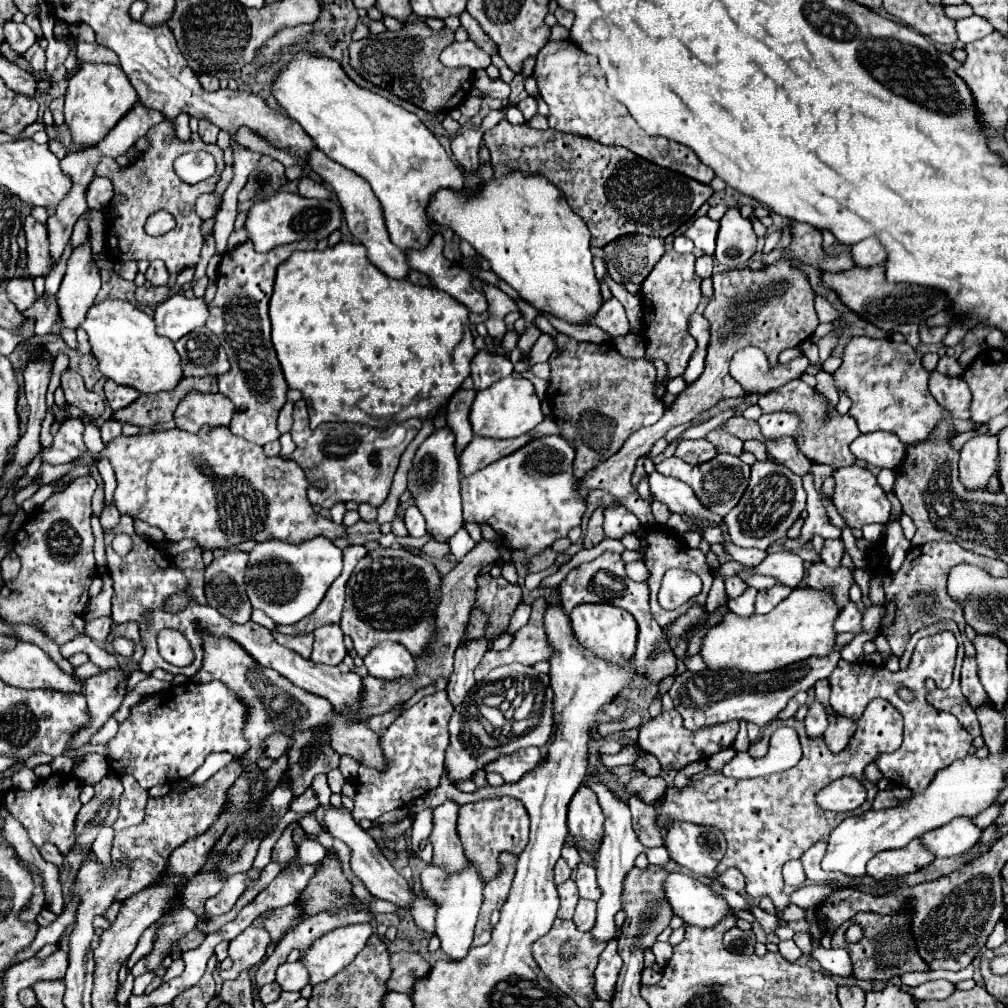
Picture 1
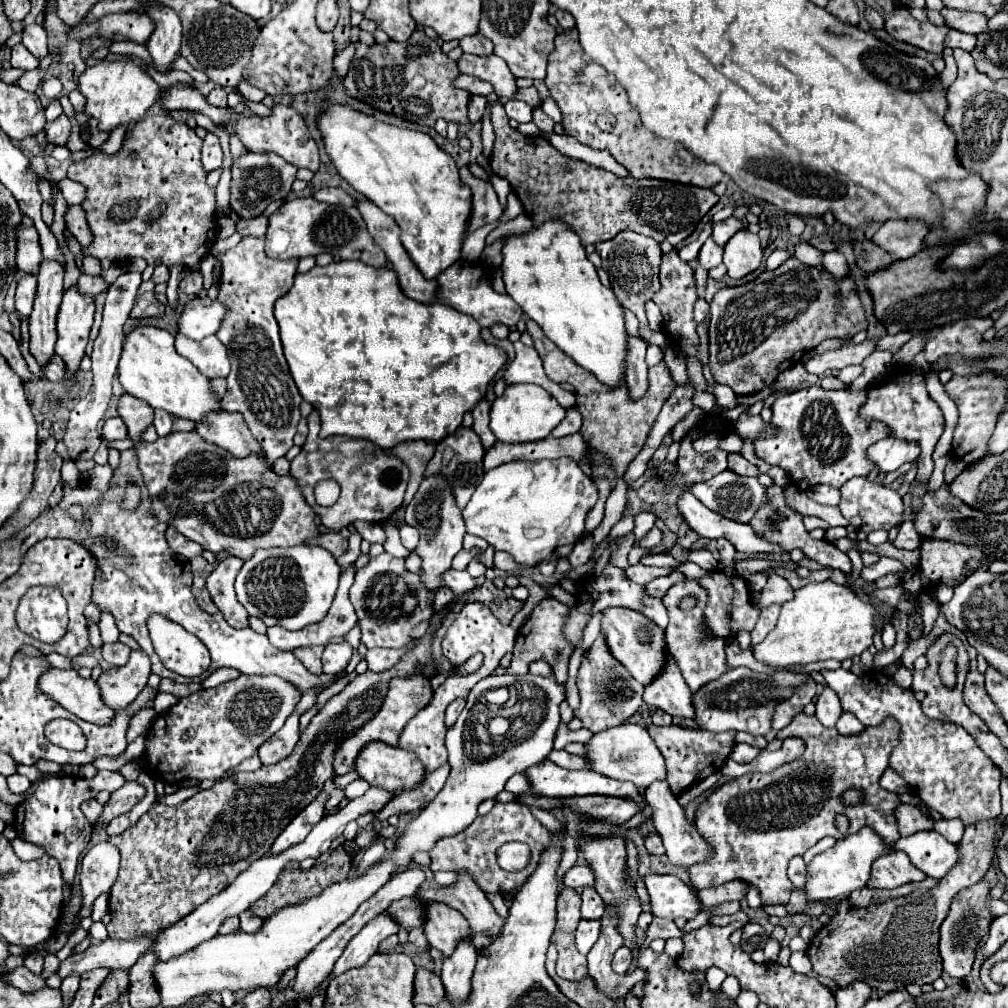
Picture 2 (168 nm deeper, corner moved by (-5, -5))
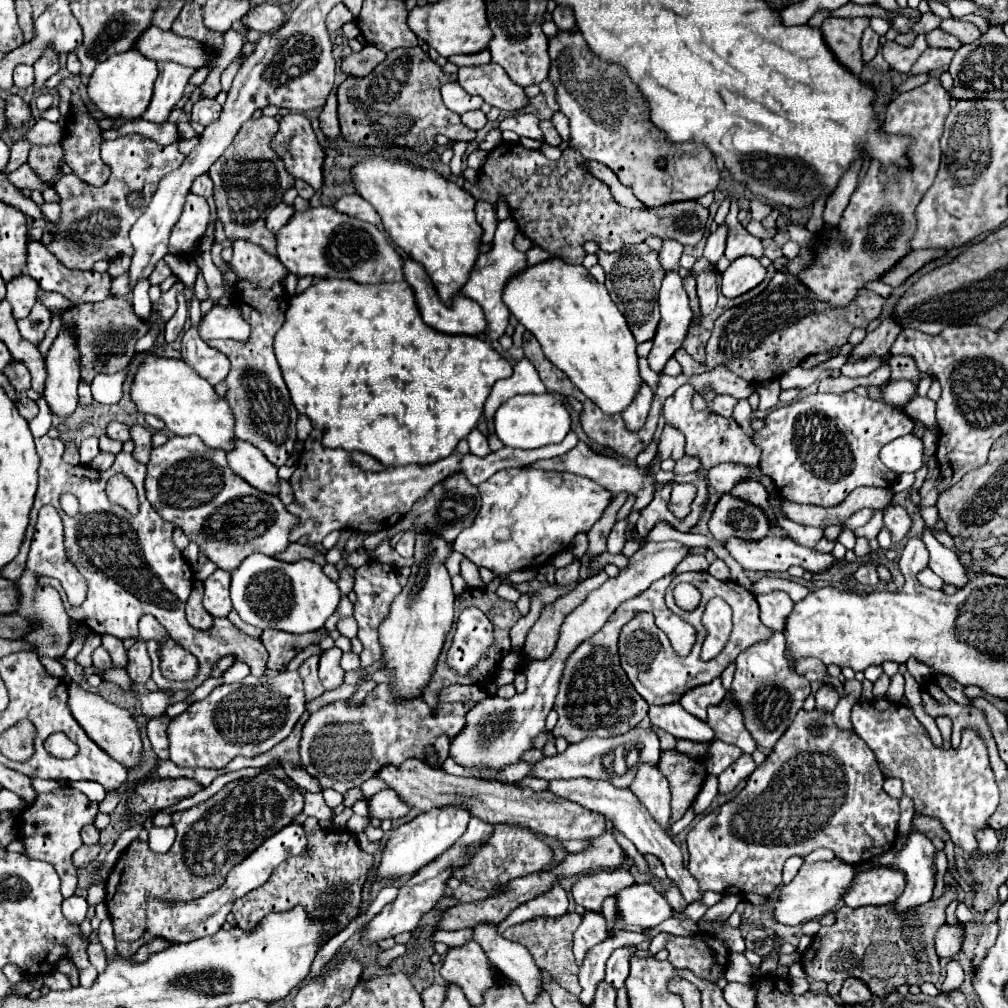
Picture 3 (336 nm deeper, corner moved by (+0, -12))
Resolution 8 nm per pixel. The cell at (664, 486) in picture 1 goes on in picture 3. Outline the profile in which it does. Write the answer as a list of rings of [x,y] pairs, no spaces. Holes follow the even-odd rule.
[[[768,534],[762,540],[740,540],[732,536],[724,542],[724,548],[744,570],[754,570],[754,572],[786,572],[790,566],[802,566],[804,570],[810,570],[810,572],[824,572],[834,562],[832,554],[822,554],[814,548],[800,546],[790,538],[772,536],[772,534]]]

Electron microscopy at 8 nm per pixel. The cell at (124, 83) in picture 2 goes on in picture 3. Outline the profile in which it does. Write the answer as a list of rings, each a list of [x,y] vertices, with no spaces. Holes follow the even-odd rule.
[[[128,50],[124,54],[116,54],[96,66],[94,74],[88,80],[88,96],[94,106],[108,118],[140,118],[150,104],[152,86],[158,76],[156,62],[144,58],[136,50]]]

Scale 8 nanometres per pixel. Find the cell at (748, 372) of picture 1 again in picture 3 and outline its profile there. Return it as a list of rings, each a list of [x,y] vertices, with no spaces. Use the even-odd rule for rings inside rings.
[[[886,318],[874,332],[866,334],[864,342],[854,346],[854,350],[848,354],[848,362],[858,362],[862,358],[880,358],[888,354],[898,334],[900,326],[892,318]]]

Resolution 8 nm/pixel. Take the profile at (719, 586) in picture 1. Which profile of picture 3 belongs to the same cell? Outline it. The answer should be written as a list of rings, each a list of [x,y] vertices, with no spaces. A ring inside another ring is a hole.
[[[776,590],[770,594],[756,596],[756,600],[760,604],[760,620],[772,630],[782,630],[784,620],[788,616],[788,612],[792,612],[792,606],[794,606],[790,596],[786,592]]]

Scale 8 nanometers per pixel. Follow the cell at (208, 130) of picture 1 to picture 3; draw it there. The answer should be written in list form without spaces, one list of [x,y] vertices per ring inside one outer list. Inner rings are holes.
[[[200,174],[200,176],[194,180],[194,184],[192,184],[192,192],[208,198],[208,196],[212,194],[212,186],[214,186],[214,184],[212,184],[212,178],[210,178],[208,174]]]

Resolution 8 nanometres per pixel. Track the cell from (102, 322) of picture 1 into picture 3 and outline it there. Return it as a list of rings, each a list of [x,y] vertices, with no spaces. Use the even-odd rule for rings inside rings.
[[[146,352],[138,372],[130,386],[130,398],[136,404],[138,412],[158,416],[166,422],[166,428],[178,436],[200,436],[210,448],[228,450],[232,448],[232,410],[228,402],[220,398],[214,388],[204,382],[188,364],[180,358],[164,358],[152,352]]]

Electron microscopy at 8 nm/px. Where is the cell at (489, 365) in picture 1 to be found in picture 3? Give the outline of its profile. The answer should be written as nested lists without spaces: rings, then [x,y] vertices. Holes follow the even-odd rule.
[[[474,428],[470,434],[468,434],[468,444],[470,444],[470,452],[472,454],[476,454],[476,456],[488,456],[488,452],[490,452],[490,446],[488,446],[488,440],[486,440],[486,436],[478,430],[478,428]]]

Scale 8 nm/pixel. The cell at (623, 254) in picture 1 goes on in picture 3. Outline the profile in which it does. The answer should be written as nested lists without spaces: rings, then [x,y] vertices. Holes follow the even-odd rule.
[[[644,242],[642,244],[628,244],[618,252],[596,252],[598,264],[606,272],[606,288],[612,300],[616,302],[618,310],[624,314],[636,342],[650,340],[656,332],[656,324],[660,320],[658,314],[658,290],[664,278],[664,270],[660,268],[658,254],[650,250]]]

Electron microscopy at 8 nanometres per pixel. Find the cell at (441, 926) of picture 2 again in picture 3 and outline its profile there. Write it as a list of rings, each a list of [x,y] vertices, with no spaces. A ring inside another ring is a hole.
[[[476,942],[450,948],[442,962],[440,974],[446,982],[458,984],[474,1006],[482,1004],[484,988],[490,988],[496,980],[496,968]]]

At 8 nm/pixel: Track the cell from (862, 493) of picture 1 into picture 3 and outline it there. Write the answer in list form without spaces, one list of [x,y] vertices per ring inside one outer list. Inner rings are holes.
[[[890,504],[884,508],[884,526],[890,530],[892,542],[898,544],[906,538],[912,522],[910,522],[910,516],[906,514],[906,510],[902,506]]]

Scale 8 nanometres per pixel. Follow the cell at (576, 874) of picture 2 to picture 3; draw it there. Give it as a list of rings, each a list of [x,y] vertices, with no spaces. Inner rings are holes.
[[[614,870],[614,872],[590,872],[590,874],[580,874],[570,890],[572,898],[576,904],[584,906],[586,910],[600,912],[602,902],[608,896],[616,896],[622,888],[634,884],[634,876],[626,870]]]

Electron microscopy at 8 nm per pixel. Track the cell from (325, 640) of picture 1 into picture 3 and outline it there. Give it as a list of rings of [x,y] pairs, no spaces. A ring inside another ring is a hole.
[[[330,648],[320,656],[320,668],[318,668],[318,676],[320,682],[326,690],[338,688],[344,680],[344,670],[340,666],[340,658],[342,658],[342,650],[340,648]]]

